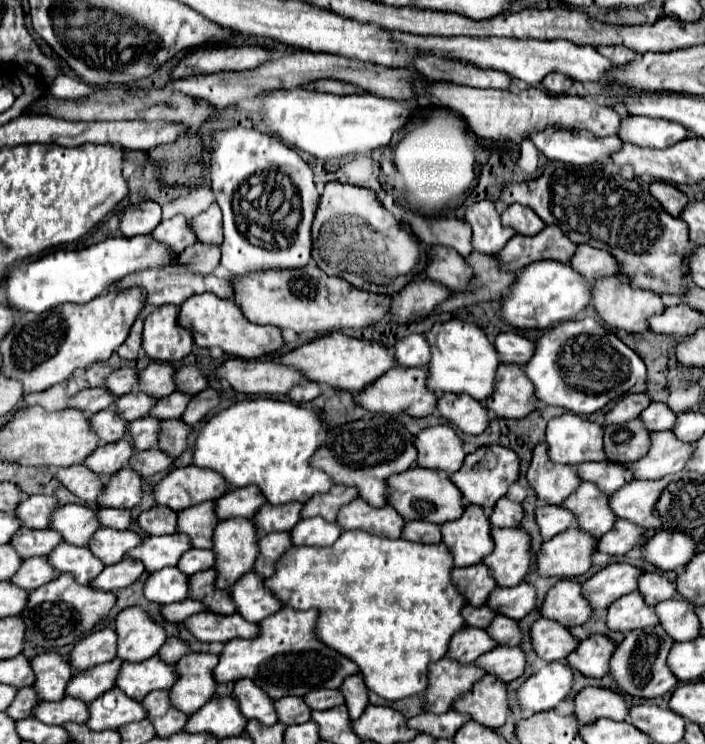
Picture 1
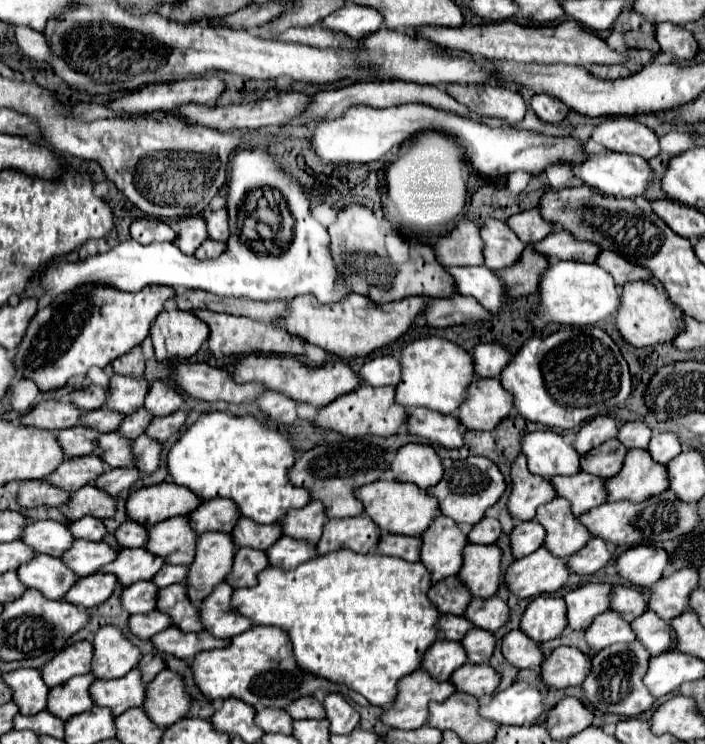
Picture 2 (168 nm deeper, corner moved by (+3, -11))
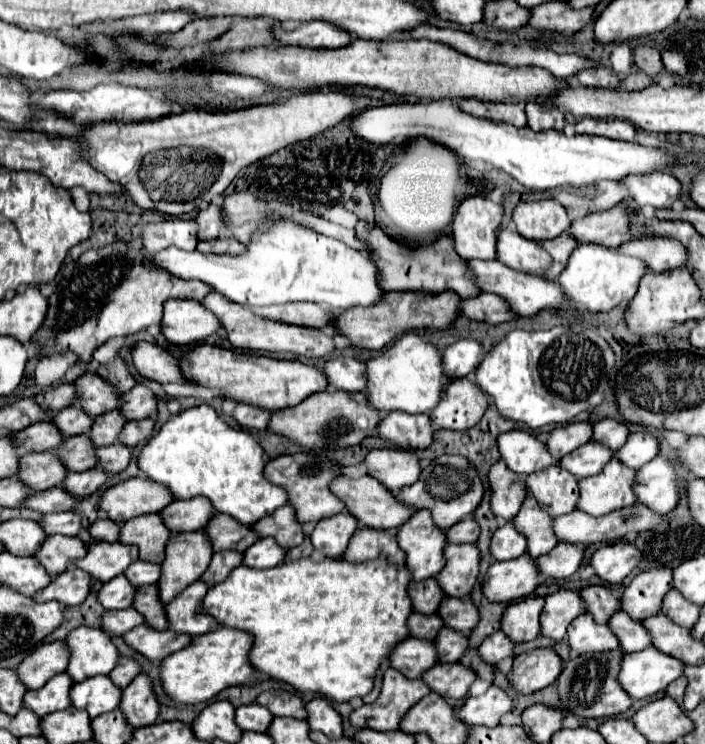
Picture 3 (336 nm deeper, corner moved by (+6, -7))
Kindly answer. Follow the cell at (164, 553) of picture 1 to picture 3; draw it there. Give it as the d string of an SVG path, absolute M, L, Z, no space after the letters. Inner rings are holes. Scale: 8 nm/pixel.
M101 541L93 543L89 547L89 555L85 555L85 559L79 559L75 565L93 575L97 581L107 583L109 579L123 575L135 561L139 561L139 551L135 545Z

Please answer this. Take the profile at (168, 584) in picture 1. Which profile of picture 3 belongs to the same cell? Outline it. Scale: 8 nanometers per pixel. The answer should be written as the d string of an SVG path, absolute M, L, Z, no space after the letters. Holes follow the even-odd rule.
M119 575L101 587L97 597L105 609L127 609L133 607L135 591L137 587L131 585L125 575Z

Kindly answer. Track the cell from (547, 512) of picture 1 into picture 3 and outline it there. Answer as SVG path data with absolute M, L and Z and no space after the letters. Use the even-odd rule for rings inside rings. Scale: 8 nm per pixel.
M505 523L495 531L491 539L491 555L497 561L509 561L527 551L527 537L515 529L513 523Z

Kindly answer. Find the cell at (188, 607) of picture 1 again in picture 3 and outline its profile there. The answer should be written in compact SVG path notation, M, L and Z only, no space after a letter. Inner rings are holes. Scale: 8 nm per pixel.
M121 609L121 611L107 611L103 615L103 629L113 635L125 635L133 627L145 623L145 617L139 615L135 609Z

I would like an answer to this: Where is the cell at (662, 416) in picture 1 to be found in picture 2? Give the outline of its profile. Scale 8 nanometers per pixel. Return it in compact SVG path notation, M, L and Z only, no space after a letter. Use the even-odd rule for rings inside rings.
M630 421L620 427L616 439L620 443L624 443L624 447L628 447L628 449L646 449L650 435L652 435L652 431L644 421Z

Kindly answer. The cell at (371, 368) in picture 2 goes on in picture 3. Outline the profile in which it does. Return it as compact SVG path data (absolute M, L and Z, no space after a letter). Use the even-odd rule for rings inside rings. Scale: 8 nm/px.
M353 357L331 359L323 365L323 371L335 389L365 391L367 389L367 365Z

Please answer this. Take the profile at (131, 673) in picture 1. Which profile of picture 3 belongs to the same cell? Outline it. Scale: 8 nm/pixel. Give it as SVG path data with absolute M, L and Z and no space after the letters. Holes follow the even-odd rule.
M91 677L71 687L71 703L77 709L85 709L91 717L115 711L119 707L123 689L109 677Z

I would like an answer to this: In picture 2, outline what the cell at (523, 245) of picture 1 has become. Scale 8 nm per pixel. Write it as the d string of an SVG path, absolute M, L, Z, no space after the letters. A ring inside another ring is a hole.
M554 231L540 243L536 243L536 249L544 253L548 259L568 259L568 261L584 261L594 263L596 255L600 255L602 247L596 247L596 243L580 243L580 239L572 239L568 231Z

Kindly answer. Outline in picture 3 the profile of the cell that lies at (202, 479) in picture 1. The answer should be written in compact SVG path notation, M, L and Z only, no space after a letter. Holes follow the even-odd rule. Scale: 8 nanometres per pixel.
M133 477L109 487L103 493L99 507L107 513L109 519L123 525L125 521L139 515L161 513L173 501L175 497L169 495L165 485L147 477Z

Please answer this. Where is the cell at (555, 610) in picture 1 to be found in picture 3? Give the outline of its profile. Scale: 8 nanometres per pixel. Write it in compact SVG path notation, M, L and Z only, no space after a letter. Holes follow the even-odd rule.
M525 597L511 603L503 613L501 631L505 631L505 635L509 635L509 639L513 639L515 643L533 641L541 633L539 615L543 611L543 605L543 597Z

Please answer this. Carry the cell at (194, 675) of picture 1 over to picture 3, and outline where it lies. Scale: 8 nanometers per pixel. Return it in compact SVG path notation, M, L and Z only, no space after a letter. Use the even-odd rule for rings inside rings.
M137 675L133 683L123 689L121 711L125 711L125 717L133 727L145 727L157 721L159 701L149 675Z

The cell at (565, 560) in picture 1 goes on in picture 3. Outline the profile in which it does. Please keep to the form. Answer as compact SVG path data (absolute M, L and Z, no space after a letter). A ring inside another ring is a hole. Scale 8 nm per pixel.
M523 553L511 561L495 561L483 581L483 593L489 601L517 601L531 595L541 585L541 573L535 559Z

